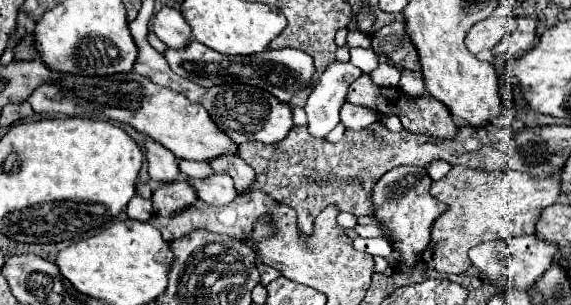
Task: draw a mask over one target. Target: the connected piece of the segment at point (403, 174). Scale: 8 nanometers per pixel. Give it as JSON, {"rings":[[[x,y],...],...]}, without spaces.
{"rings":[[[397,167],[387,171],[373,187],[371,203],[373,203],[373,217],[379,225],[389,233],[391,247],[399,253],[399,261],[407,267],[417,265],[423,251],[429,245],[431,223],[441,215],[447,207],[429,195],[431,179],[419,167]]]}

